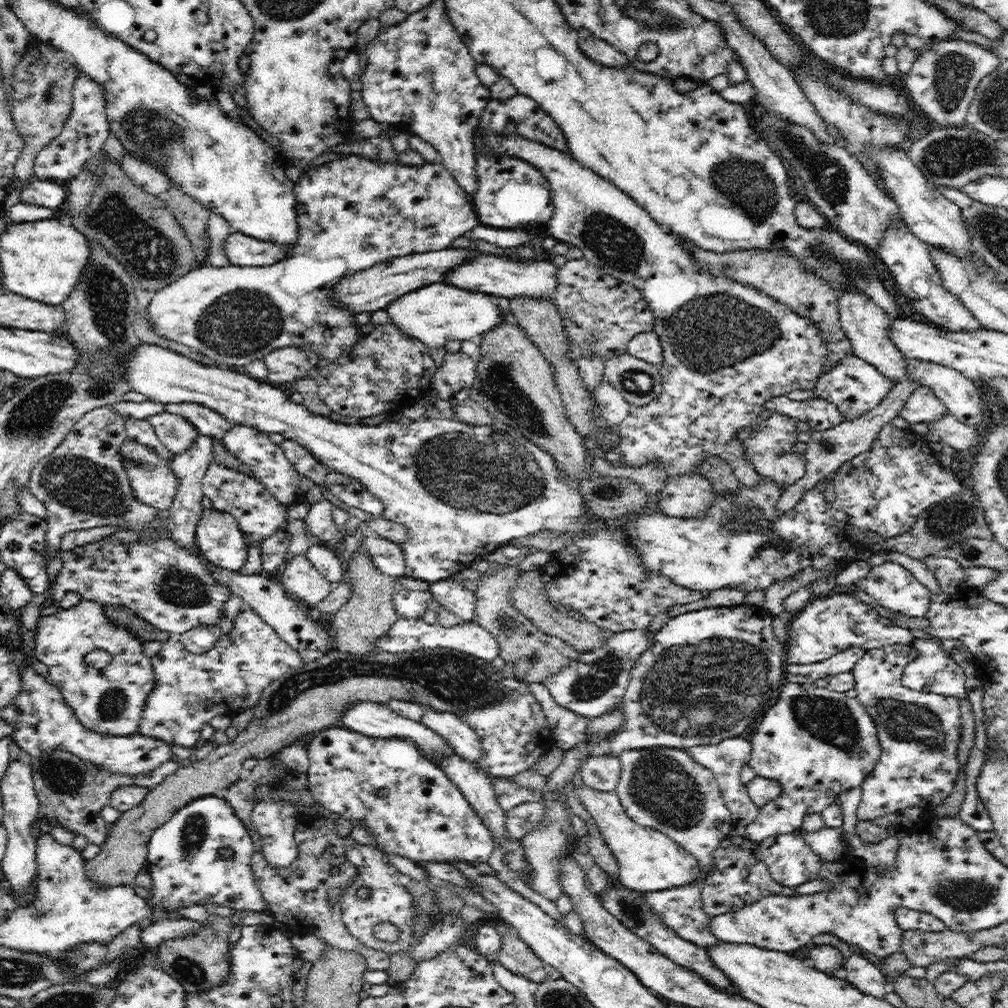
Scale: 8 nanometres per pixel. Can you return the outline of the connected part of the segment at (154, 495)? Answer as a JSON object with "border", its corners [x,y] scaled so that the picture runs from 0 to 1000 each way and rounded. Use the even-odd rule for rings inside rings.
{"border":[[[126,436],[119,444],[119,457],[124,464],[132,493],[140,500],[158,507],[166,507],[175,496],[179,484],[179,475],[171,465],[169,455],[159,453],[151,444]]]}

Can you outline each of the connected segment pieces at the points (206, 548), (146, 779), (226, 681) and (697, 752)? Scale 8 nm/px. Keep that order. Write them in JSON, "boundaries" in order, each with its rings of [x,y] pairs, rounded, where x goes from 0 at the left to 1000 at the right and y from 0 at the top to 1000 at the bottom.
{"boundaries":[[[[201,504],[192,531],[195,550],[219,564],[235,566],[245,553],[245,540],[230,511]]],[[[63,741],[31,755],[32,774],[40,793],[41,806],[56,813],[56,817],[69,822],[73,827],[81,827],[89,837],[95,839],[101,839],[108,829],[108,818],[101,813],[99,804],[107,799],[108,790],[117,779],[135,777],[148,785],[167,769],[173,768],[178,761],[177,755],[171,755],[169,752],[151,766],[142,767],[135,772],[126,768],[104,768],[104,766],[95,766],[88,758],[69,748]]],[[[240,602],[231,616],[232,621],[228,627],[219,629],[214,634],[213,640],[201,648],[192,648],[185,644],[185,640],[179,636],[178,631],[170,631],[163,635],[159,645],[148,653],[149,660],[154,669],[154,678],[144,694],[135,726],[158,732],[167,738],[192,741],[198,724],[202,718],[206,718],[212,710],[236,710],[236,707],[244,703],[253,704],[258,696],[258,690],[264,681],[276,675],[287,666],[300,661],[296,648],[286,641],[275,627],[262,614],[248,602]]],[[[735,729],[720,732],[711,736],[710,738],[695,738],[685,741],[683,747],[687,749],[687,752],[690,753],[690,756],[696,758],[696,760],[703,762],[713,776],[714,783],[716,783],[717,793],[729,817],[736,819],[742,819],[752,808],[753,801],[751,801],[741,786],[741,779],[734,776],[734,764],[743,758],[743,752],[745,751],[746,739],[745,736],[737,732]]]]}

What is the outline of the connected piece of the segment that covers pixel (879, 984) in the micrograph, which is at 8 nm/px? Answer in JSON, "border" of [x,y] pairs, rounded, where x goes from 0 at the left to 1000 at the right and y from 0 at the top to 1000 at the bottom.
{"border":[[[846,946],[836,958],[838,970],[849,980],[858,986],[868,987],[870,990],[876,990],[882,977],[877,974],[876,966],[855,947]]]}

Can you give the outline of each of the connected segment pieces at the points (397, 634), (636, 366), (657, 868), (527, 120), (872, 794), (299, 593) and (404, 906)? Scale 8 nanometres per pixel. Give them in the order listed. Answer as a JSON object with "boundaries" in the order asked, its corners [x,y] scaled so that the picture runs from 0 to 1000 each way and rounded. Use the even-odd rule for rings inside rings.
{"boundaries":[[[[394,613],[394,616],[387,621],[382,630],[373,632],[370,637],[373,645],[386,648],[398,648],[405,646],[416,646],[419,644],[430,644],[433,642],[442,642],[445,644],[460,646],[483,656],[488,656],[494,651],[495,643],[492,634],[483,625],[474,621],[471,617],[460,616],[448,623],[438,623],[436,618],[423,618],[420,614]]],[[[625,350],[604,355],[599,360],[601,379],[620,394],[627,406],[645,402],[655,394],[657,362],[641,359]]],[[[577,778],[571,782],[571,787],[581,799],[600,838],[612,854],[613,878],[639,886],[679,879],[692,871],[694,861],[690,851],[662,827],[627,813],[610,784],[591,785]]],[[[512,92],[508,97],[486,98],[481,105],[476,121],[473,126],[473,133],[480,128],[482,130],[492,130],[498,133],[515,133],[522,137],[539,141],[554,149],[563,149],[561,135],[556,126],[546,117],[544,113],[536,107],[527,97],[519,93]]],[[[906,636],[891,637],[877,643],[858,646],[847,659],[844,668],[848,675],[850,693],[864,710],[874,740],[871,754],[864,767],[853,777],[854,793],[848,804],[850,815],[865,814],[880,808],[890,808],[899,802],[927,802],[945,784],[950,766],[949,744],[952,736],[952,694],[945,690],[919,688],[899,683],[894,678],[896,663],[909,655],[911,646]]],[[[304,549],[292,552],[277,576],[287,589],[312,604],[313,600],[329,587],[332,579],[313,565],[303,551]]],[[[348,828],[342,830],[342,851],[353,860],[353,865],[349,869],[349,877],[340,884],[336,893],[338,915],[345,928],[357,935],[359,938],[371,943],[383,944],[385,947],[391,944],[411,942],[413,937],[420,933],[419,927],[417,929],[413,927],[413,915],[417,909],[417,901],[415,901],[413,891],[405,885],[402,879],[403,872],[398,864],[386,855],[378,842],[369,837],[354,836]],[[359,880],[367,883],[367,891],[363,893],[354,891],[353,885]],[[383,914],[395,919],[397,923],[397,932],[391,938],[377,935],[369,928],[369,919]]]]}

